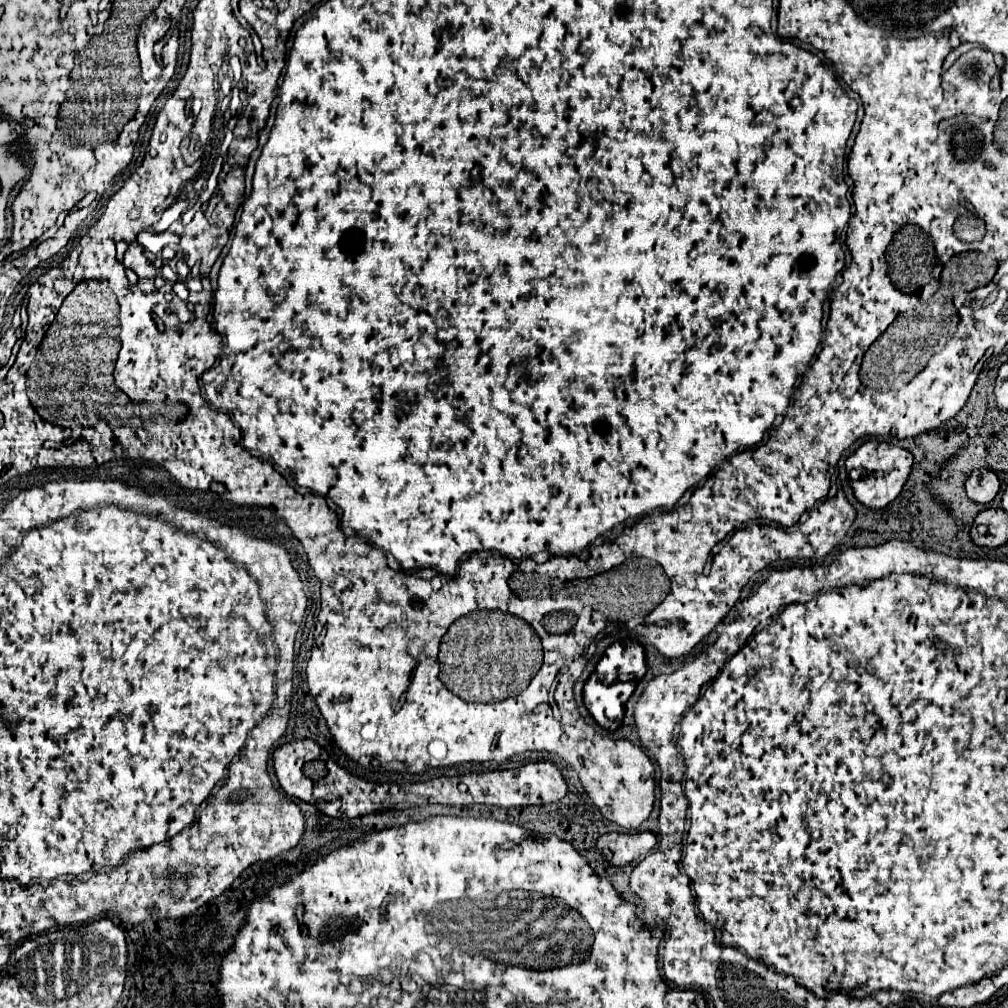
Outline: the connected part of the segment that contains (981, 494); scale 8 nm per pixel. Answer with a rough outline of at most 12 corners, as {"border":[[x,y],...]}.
{"border":[[975,469],[965,489],[975,503],[989,503],[999,491],[999,477]]}

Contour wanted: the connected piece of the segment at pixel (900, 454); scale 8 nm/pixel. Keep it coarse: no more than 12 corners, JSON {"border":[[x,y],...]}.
{"border":[[879,441],[863,443],[845,467],[857,501],[883,509],[903,489],[913,457]]}

